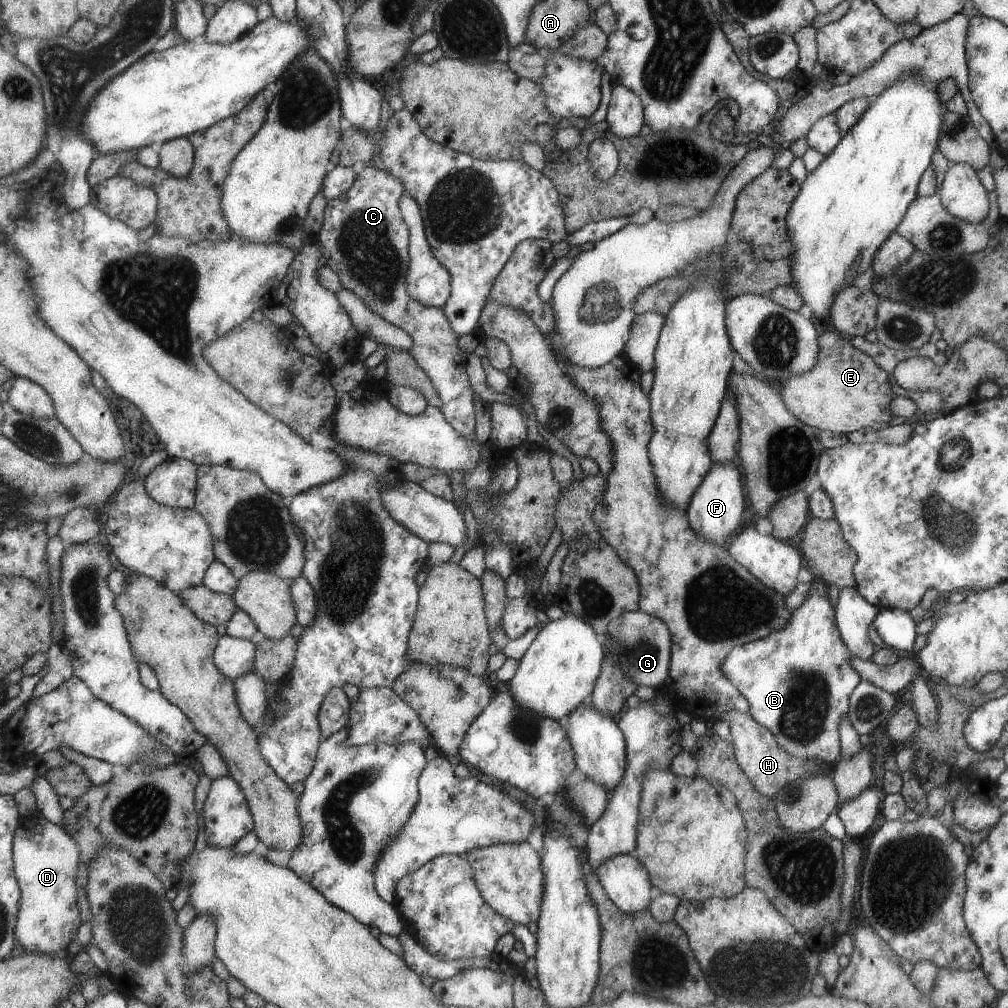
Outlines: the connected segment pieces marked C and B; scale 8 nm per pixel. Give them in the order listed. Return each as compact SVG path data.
M370 163L366 165L364 170L358 173L355 177L352 186L347 190L347 192L343 192L342 195L336 196L335 198L329 199L327 204L325 205L323 211L323 220L321 230L318 232L317 236L315 236L314 240L321 246L322 255L326 257L326 265L337 274L339 277L339 282L343 289L351 291L357 298L360 298L367 308L370 308L375 314L378 314L383 320L386 320L389 324L393 326L402 328L407 335L411 337L412 345L411 348L407 351L411 357L415 360L415 363L427 374L429 381L431 381L431 385L433 389L439 395L439 399L442 402L440 406L442 415L445 419L464 437L470 437L471 439L475 439L475 433L473 432L473 404L471 404L471 394L469 394L469 382L467 382L467 378L465 378L465 370L463 367L465 364L461 364L461 360L459 360L459 348L457 348L457 344L455 344L455 340L457 340L457 335L454 333L454 329L450 327L450 321L445 320L443 318L442 309L428 307L427 305L422 305L419 301L411 298L407 292L405 278L406 272L409 270L409 229L407 228L406 221L402 219L401 209L399 208L399 200L402 198L402 193L404 192L403 183L398 178L395 178L391 173L388 173L377 163Z
M813 581L806 598L791 612L791 620L785 627L773 631L765 638L733 648L721 669L748 702L748 713L757 724L774 733L778 745L791 756L813 759L823 765L841 756L839 723L847 719L849 698L862 681L858 671L850 663L850 649L842 640L834 619L834 610L827 597L827 584Z

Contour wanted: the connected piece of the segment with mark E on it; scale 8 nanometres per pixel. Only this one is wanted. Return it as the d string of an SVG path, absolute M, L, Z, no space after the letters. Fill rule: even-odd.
M836 330L820 333L819 358L810 371L789 377L780 383L786 408L803 424L818 431L830 430L835 434L845 435L867 427L878 431L889 427L889 420L893 417L890 402L895 394L890 375Z

